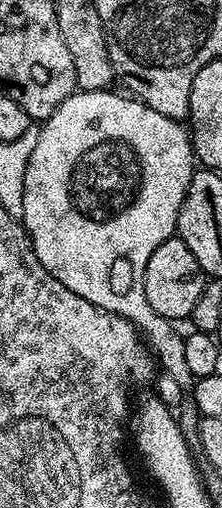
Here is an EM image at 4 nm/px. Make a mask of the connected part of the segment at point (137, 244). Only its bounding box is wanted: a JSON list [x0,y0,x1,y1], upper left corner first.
[20,89,201,447]

